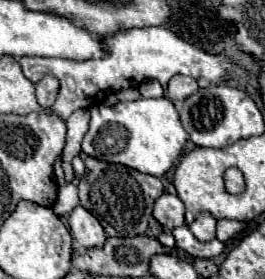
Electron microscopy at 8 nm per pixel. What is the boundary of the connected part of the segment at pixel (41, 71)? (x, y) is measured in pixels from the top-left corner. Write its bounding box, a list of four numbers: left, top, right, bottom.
[19,28,235,120]

